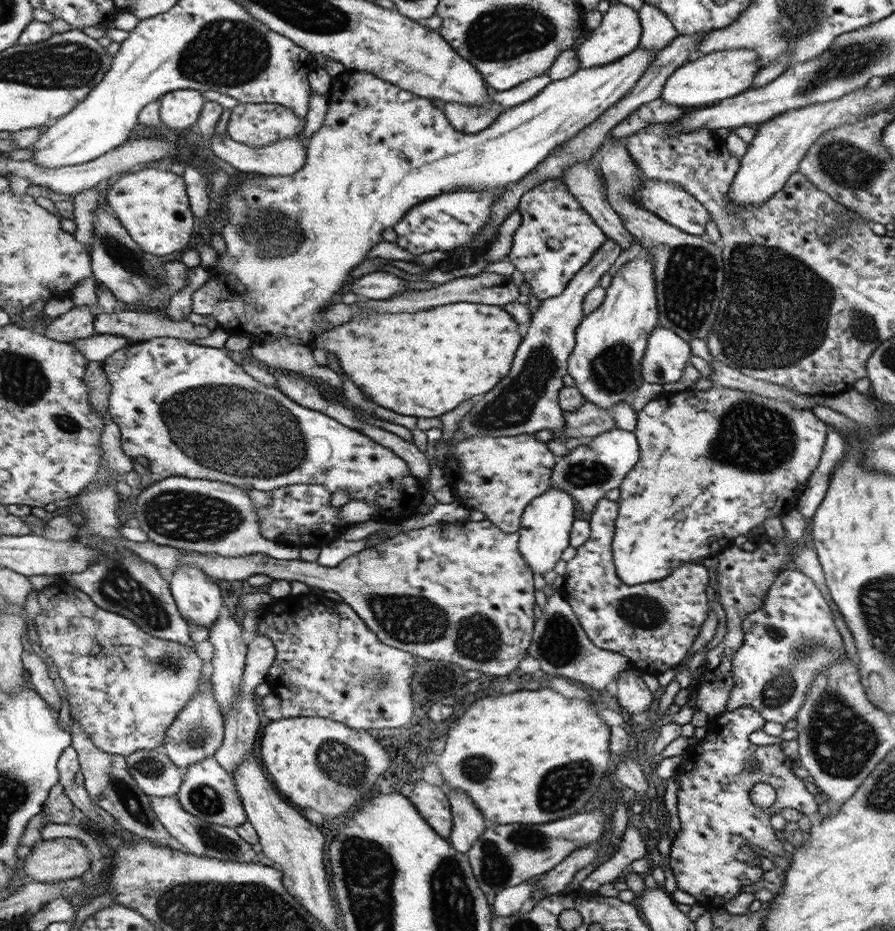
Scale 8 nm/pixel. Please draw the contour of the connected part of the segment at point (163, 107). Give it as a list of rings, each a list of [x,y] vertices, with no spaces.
[[[184,89],[172,91],[160,98],[159,117],[170,128],[184,129],[193,126],[204,106],[200,91]]]

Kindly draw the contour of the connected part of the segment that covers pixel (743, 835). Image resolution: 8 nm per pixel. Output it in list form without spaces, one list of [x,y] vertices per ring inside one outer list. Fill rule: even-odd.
[[[751,707],[728,710],[711,719],[706,727],[707,736],[685,750],[681,766],[676,772],[680,783],[677,809],[681,827],[676,835],[677,839],[671,844],[670,866],[676,877],[678,889],[694,896],[707,911],[723,908],[726,902],[738,896],[744,886],[750,886],[762,878],[762,867],[736,859],[739,848],[754,844],[765,850],[770,857],[784,854],[784,846],[770,825],[772,814],[780,813],[784,808],[794,808],[806,816],[818,811],[819,805],[814,795],[806,790],[803,780],[792,771],[794,763],[785,755],[781,744],[756,745],[750,741],[750,734],[762,731],[765,724],[766,721],[761,714]],[[758,782],[766,782],[776,794],[776,801],[770,807],[761,809],[750,802],[748,792]]]

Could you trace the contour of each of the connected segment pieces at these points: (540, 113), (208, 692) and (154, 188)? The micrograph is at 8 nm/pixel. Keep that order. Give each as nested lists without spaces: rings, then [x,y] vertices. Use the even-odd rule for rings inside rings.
[[[642,47],[623,56],[616,62],[595,66],[592,68],[578,69],[572,76],[562,80],[552,81],[546,88],[543,88],[534,98],[504,111],[492,124],[476,134],[466,134],[458,132],[453,127],[453,123],[445,115],[445,112],[438,109],[432,100],[418,96],[408,89],[400,88],[390,81],[382,80],[374,73],[354,71],[345,69],[334,77],[327,95],[327,111],[320,130],[310,135],[307,140],[306,164],[298,173],[291,176],[265,176],[258,174],[242,174],[240,178],[233,179],[234,183],[229,194],[222,196],[222,206],[225,206],[228,215],[228,224],[222,230],[222,236],[226,242],[226,251],[218,254],[218,260],[214,269],[208,270],[211,277],[206,284],[198,288],[192,294],[192,312],[199,315],[212,315],[220,324],[220,327],[229,335],[242,335],[248,338],[255,338],[253,344],[271,343],[277,340],[289,340],[292,344],[310,346],[313,338],[319,334],[326,334],[332,330],[321,320],[321,316],[326,312],[328,306],[336,304],[339,296],[335,293],[346,289],[348,274],[366,260],[366,254],[377,244],[383,242],[382,232],[387,228],[394,227],[394,224],[401,222],[402,218],[409,211],[417,207],[418,204],[433,199],[434,196],[448,194],[448,192],[460,192],[460,190],[494,190],[502,188],[512,182],[517,183],[525,179],[539,166],[550,154],[550,150],[556,149],[558,144],[574,138],[583,128],[596,122],[598,118],[605,114],[610,107],[613,107],[619,100],[625,98],[635,84],[643,78],[649,70],[651,62],[657,58],[654,51],[643,49]]]
[[[204,676],[200,690],[195,692],[193,698],[186,703],[186,708],[178,714],[178,718],[165,734],[164,744],[162,744],[162,750],[180,768],[186,770],[191,764],[196,764],[200,760],[215,755],[222,746],[222,738],[225,738],[225,726],[222,726],[222,713],[218,704],[218,700],[215,699],[215,692],[212,691],[210,678]]]
[[[148,166],[120,178],[106,193],[108,205],[144,252],[166,256],[188,246],[194,228],[194,213],[190,210],[182,176]]]

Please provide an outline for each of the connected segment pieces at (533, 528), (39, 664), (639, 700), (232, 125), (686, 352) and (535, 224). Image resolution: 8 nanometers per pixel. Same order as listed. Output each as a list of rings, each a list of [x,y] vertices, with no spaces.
[[[550,487],[548,491],[532,500],[526,508],[524,518],[521,519],[519,548],[535,573],[543,576],[560,560],[562,552],[568,546],[570,532],[573,532],[572,522],[576,518],[574,512],[576,512],[574,497],[564,489],[556,487]]]
[[[26,652],[24,660],[25,666],[29,669],[28,682],[30,686],[44,697],[54,710],[60,710],[62,698],[58,695],[58,691],[42,658],[35,653]]]
[[[635,668],[622,672],[616,680],[616,698],[626,712],[630,714],[647,713],[654,697],[643,678],[636,674]]]
[[[238,103],[238,106],[232,109],[226,134],[235,141],[240,141],[256,148],[257,146],[269,146],[283,138],[294,138],[304,128],[305,118],[298,118],[292,109],[286,108],[281,104]]]
[[[657,325],[650,331],[642,359],[642,376],[650,384],[676,382],[690,358],[690,345],[673,330]]]
[[[562,178],[546,180],[546,182],[537,184],[536,188],[532,188],[522,196],[517,210],[522,215],[522,222],[520,227],[516,228],[514,239],[512,239],[512,248],[506,259],[522,272],[525,282],[530,284],[531,293],[539,301],[560,296],[561,292],[572,282],[573,276],[593,258],[608,238],[593,217],[586,213],[581,202],[578,202],[569,192]]]

